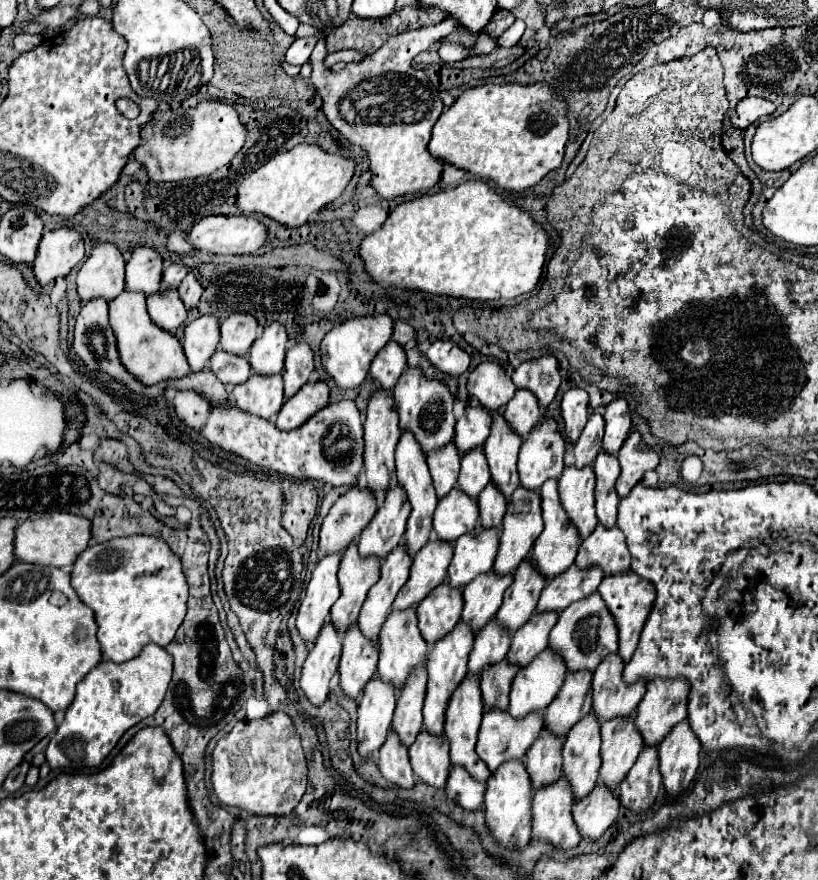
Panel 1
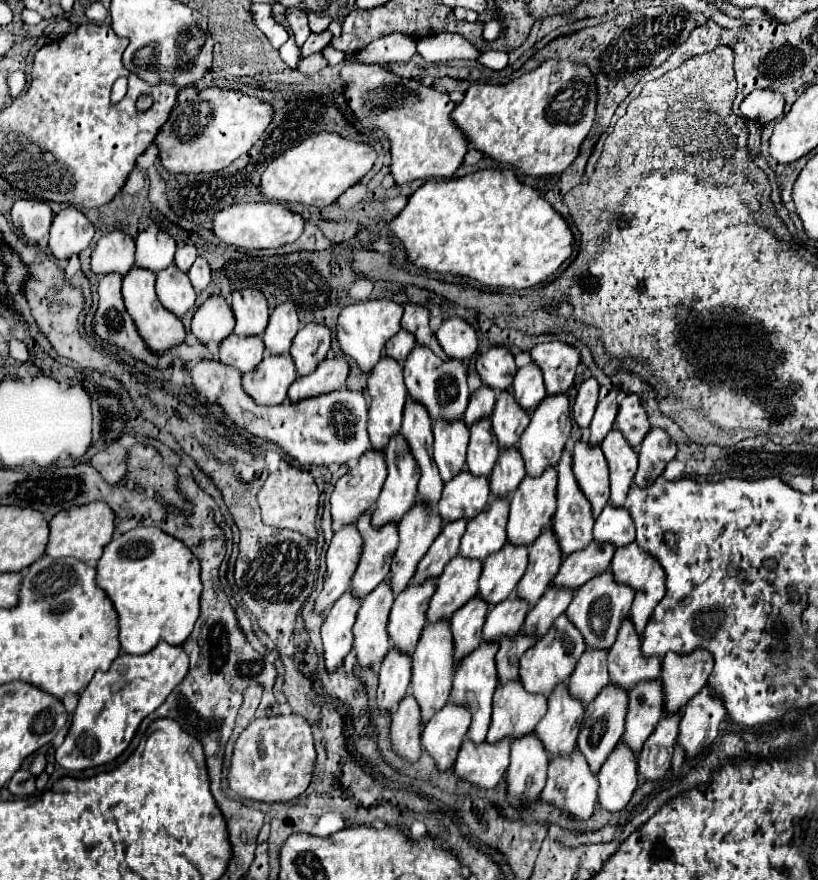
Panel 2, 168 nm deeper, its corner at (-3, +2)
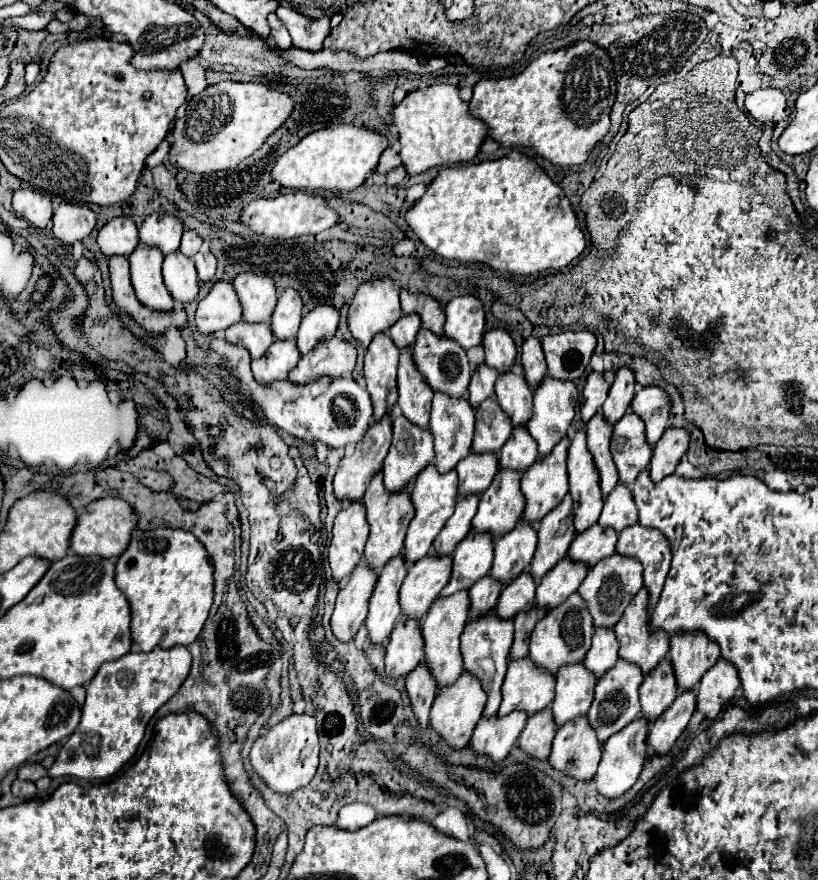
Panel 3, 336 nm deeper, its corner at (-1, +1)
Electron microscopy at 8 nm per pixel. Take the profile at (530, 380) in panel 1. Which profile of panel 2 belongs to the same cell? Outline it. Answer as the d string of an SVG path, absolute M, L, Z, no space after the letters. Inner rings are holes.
M552 340L546 344L536 344L532 348L532 360L544 372L548 394L558 394L572 386L580 364L580 350L568 342Z

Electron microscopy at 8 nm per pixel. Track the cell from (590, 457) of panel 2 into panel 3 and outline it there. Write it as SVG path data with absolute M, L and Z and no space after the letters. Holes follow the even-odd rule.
M598 413L586 423L586 447L594 459L596 471L600 475L600 491L602 497L610 495L616 487L616 465L612 463L608 443L612 435L612 425L604 423L604 417Z

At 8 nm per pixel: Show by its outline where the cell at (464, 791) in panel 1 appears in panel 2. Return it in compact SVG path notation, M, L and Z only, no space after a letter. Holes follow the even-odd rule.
M468 738L462 742L458 752L454 772L470 782L476 782L480 788L494 788L510 764L510 746L512 742L480 742L474 746Z

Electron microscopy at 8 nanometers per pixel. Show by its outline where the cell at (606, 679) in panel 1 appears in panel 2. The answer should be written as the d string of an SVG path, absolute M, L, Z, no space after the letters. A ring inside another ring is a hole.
M626 616L626 622L622 622L618 638L608 654L610 682L630 690L642 680L658 678L660 668L660 658L644 658L640 650L640 636L634 634L634 622L630 622L630 616Z

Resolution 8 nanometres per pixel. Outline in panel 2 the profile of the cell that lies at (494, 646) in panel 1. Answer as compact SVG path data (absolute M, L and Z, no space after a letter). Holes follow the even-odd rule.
M510 596L498 606L492 606L492 610L486 616L486 624L482 628L482 638L486 642L494 642L502 636L512 638L516 632L520 632L528 610L530 610L530 604L526 604L518 596Z

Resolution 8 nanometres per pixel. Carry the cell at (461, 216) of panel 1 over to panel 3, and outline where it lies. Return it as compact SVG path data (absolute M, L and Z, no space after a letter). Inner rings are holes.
M518 151L478 165L444 167L426 193L408 209L406 223L432 253L462 263L484 263L514 277L534 277L546 269L562 269L586 247L584 233L564 191L534 161Z

